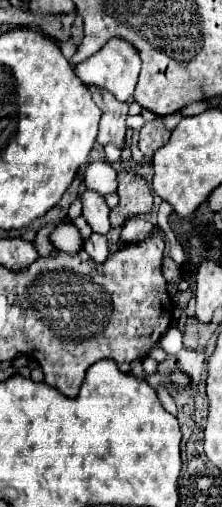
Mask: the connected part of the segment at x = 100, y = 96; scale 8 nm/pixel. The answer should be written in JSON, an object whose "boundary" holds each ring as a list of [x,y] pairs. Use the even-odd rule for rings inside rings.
{"boundary":[[[93,89],[91,95],[93,95],[93,101],[97,103],[97,107],[103,111],[97,143],[99,145],[115,143],[115,145],[123,147],[125,133],[127,133],[127,125],[125,125],[127,103],[119,103],[111,93],[107,93],[103,89]]]}

